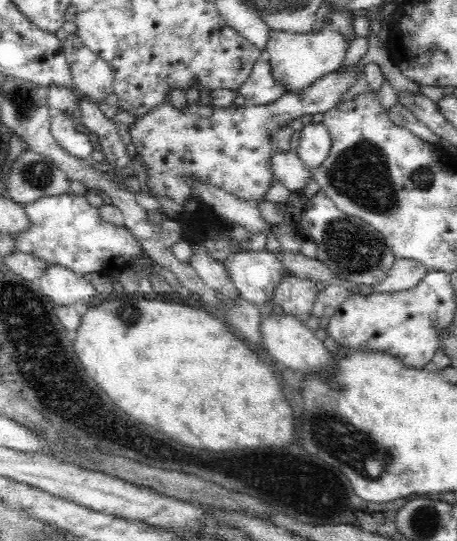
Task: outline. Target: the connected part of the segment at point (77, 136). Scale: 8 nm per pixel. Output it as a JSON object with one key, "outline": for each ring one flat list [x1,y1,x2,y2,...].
{"outline":[[66,112,52,114,52,138,74,158,90,160,94,152,94,138,78,132,74,128,74,116,66,116]]}

